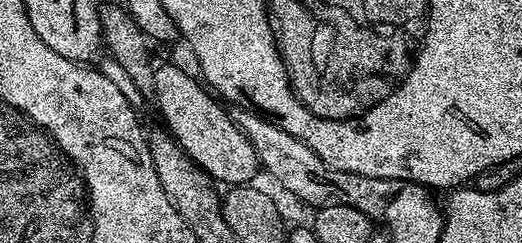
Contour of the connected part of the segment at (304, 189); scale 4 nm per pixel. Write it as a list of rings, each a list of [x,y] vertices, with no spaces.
[[[236,107],[231,110],[234,123],[250,139],[260,160],[261,170],[269,173],[288,193],[293,193],[300,201],[311,207],[321,205],[345,205],[358,207],[367,217],[375,218],[383,214],[391,200],[398,195],[401,182],[390,179],[374,179],[370,175],[354,175],[354,171],[338,171],[330,167],[313,149],[306,147],[294,135],[282,131],[273,121],[256,112],[251,107]]]

